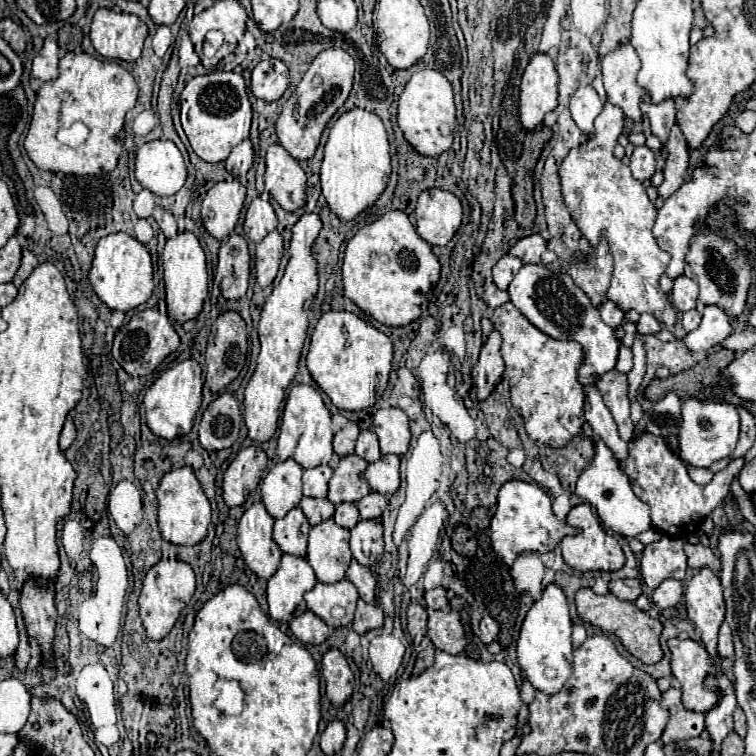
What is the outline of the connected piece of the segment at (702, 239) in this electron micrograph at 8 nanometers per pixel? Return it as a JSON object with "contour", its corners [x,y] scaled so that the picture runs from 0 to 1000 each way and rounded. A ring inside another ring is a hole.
{"contour":[[[931,306],[915,316],[913,332],[907,337],[905,364],[926,377],[926,398],[931,403],[950,403],[963,417],[963,422],[974,422],[984,411],[995,372],[995,353],[987,335],[952,313],[950,306]]]}

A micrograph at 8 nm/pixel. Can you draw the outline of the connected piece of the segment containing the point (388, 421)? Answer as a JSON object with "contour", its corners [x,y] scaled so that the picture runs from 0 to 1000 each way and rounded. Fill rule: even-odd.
{"contour":[[[521,538],[500,541],[492,554],[492,570],[503,583],[505,599],[521,599],[532,604],[540,597],[542,565],[540,565],[540,552],[537,546],[532,546],[532,541]]]}

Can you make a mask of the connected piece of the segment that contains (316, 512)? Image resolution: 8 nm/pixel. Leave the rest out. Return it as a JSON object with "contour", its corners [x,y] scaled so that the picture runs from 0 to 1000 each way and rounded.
{"contour":[[[399,657],[397,673],[405,681],[410,694],[421,694],[423,689],[431,689],[442,681],[442,668],[434,660],[415,660],[415,657]]]}

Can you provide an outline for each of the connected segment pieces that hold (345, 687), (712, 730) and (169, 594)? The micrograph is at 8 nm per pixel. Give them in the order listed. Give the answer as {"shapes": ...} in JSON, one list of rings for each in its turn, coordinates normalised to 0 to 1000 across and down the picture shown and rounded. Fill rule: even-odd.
{"shapes":[[[[437,858],[426,872],[426,893],[431,898],[431,922],[442,935],[452,935],[468,914],[468,890],[458,869],[447,858]]],[[[963,911],[952,927],[947,930],[947,935],[942,935],[937,943],[934,943],[934,967],[939,970],[942,980],[944,980],[944,988],[950,991],[955,978],[968,967],[968,943],[974,938],[974,919],[971,919],[971,911]]],[[[233,739],[209,742],[190,763],[188,784],[185,784],[185,819],[190,824],[193,840],[204,848],[212,848],[230,829],[238,808],[246,803],[251,790],[257,787],[257,755],[249,745]]]]}

